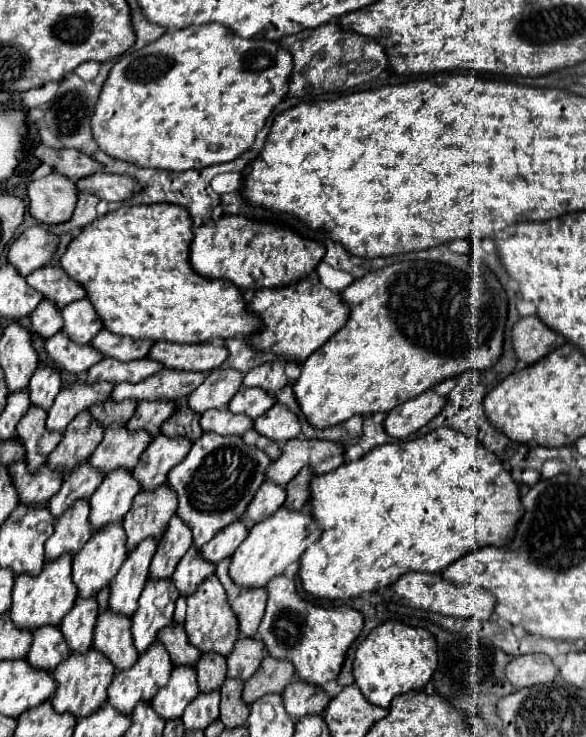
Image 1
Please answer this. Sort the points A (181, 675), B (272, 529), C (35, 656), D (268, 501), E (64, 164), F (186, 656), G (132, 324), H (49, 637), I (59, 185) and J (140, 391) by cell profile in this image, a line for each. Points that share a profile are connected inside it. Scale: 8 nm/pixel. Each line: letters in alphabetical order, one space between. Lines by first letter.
A
B
C H
D
E
F
G
I
J

